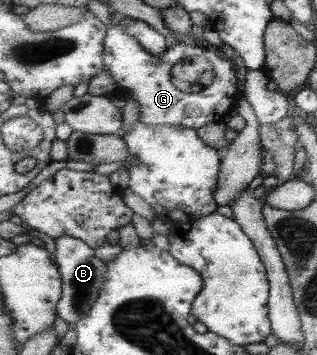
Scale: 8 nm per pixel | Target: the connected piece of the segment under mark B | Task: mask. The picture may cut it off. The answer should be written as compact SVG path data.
M60 236L55 240L55 247L55 260L61 270L63 282L62 298L59 300L57 311L59 318L76 324L83 316L89 314L92 305L100 295L100 289L106 285L109 266L106 261L96 256L94 248L77 237Z

